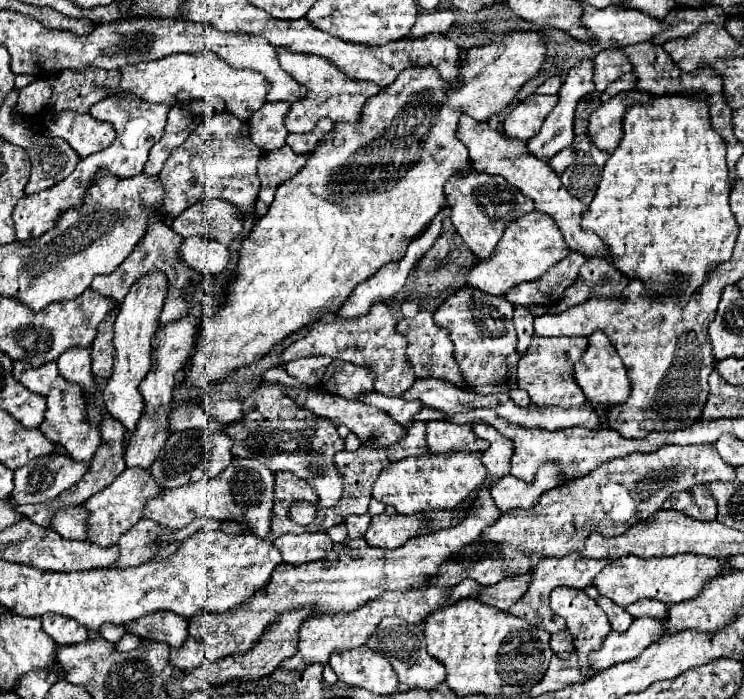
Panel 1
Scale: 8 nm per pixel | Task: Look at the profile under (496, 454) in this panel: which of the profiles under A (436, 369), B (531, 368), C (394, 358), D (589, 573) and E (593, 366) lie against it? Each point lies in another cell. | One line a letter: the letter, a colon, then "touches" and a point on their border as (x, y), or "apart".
A: apart
B: apart
C: apart
D: apart
E: apart

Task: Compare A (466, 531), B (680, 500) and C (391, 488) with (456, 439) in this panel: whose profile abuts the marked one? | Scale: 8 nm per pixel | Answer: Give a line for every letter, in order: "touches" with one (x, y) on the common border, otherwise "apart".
A: apart
B: apart
C: touches (454, 451)

